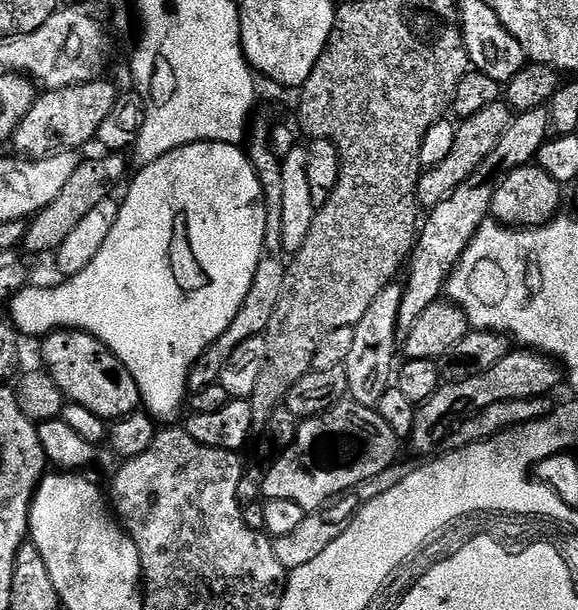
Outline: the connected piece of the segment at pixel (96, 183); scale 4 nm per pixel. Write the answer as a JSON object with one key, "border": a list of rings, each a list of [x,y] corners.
{"border":[[[101,154],[98,160],[82,159],[77,165],[75,174],[71,174],[67,186],[59,190],[59,195],[55,197],[55,202],[51,202],[42,212],[36,213],[28,221],[23,248],[29,252],[49,252],[56,253],[58,246],[71,234],[76,223],[88,214],[94,206],[99,206],[99,202],[110,199],[114,195],[113,187],[125,176],[125,160],[121,154]]]}

